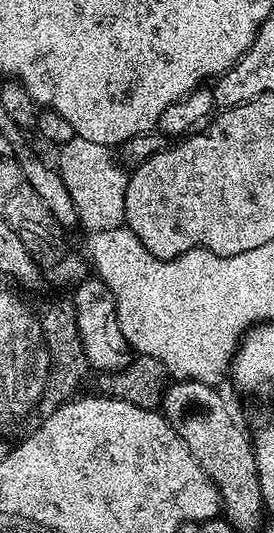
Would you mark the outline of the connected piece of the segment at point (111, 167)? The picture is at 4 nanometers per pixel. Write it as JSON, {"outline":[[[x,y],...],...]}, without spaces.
{"outline":[[[75,136],[70,138],[70,142],[59,145],[58,152],[60,152],[58,171],[62,182],[66,182],[66,190],[70,190],[70,198],[74,198],[77,221],[81,225],[85,224],[89,233],[121,227],[124,224],[129,173],[118,156],[116,161],[116,156],[112,153],[115,151],[109,145]]]}

